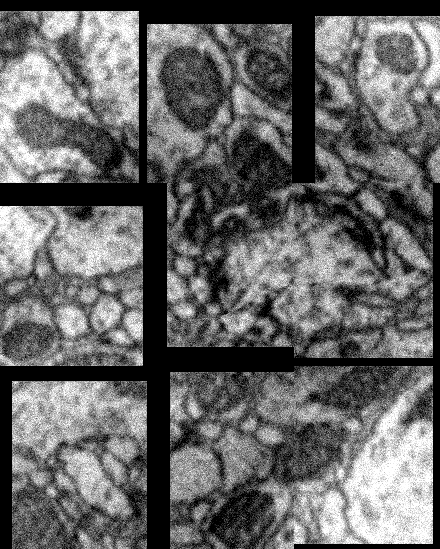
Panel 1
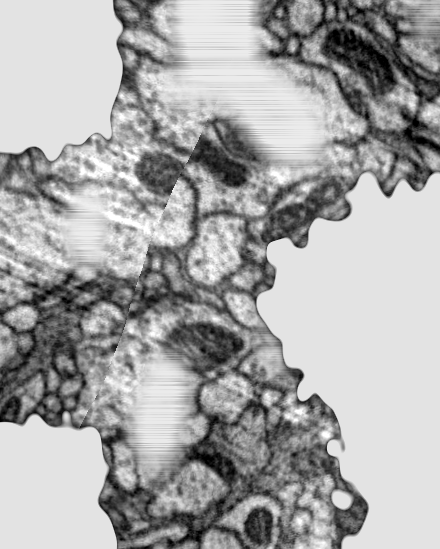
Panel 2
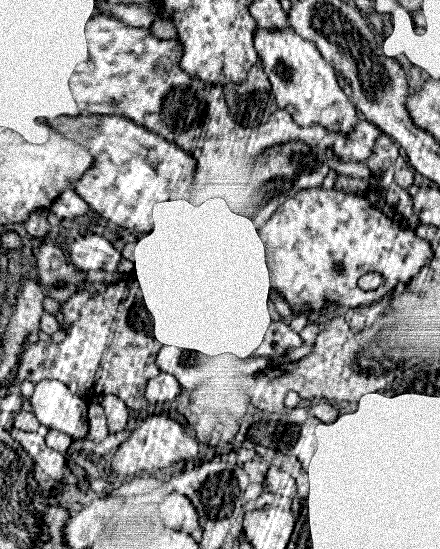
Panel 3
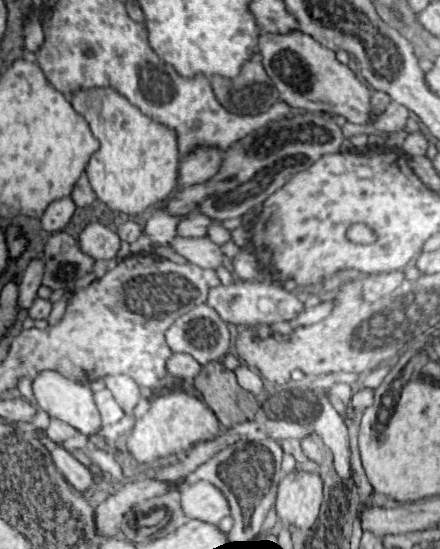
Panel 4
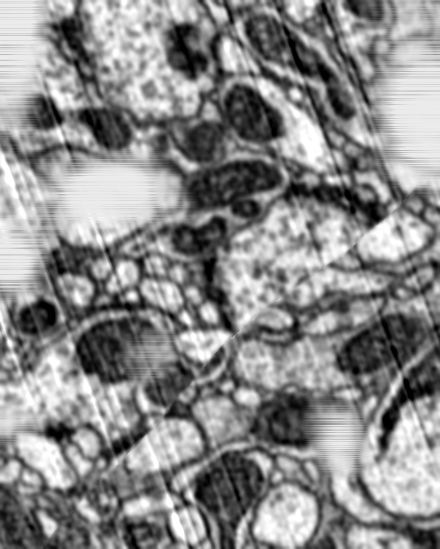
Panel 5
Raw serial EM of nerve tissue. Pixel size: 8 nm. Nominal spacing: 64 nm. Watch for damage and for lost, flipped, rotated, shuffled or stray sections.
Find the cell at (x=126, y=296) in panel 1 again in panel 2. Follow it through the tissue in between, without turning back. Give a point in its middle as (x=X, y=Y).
(x=252, y=273)

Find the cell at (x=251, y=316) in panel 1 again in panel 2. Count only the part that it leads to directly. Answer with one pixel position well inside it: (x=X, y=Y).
(x=265, y=365)

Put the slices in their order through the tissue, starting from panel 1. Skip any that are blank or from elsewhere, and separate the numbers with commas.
1, 5, 4, 3, 2

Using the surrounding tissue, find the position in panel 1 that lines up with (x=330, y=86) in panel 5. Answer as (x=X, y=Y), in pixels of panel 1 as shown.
(x=354, y=125)

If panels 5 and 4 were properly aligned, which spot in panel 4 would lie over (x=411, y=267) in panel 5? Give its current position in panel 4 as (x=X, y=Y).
(x=433, y=245)

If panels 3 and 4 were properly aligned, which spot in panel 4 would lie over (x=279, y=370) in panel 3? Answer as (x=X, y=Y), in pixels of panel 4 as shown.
(x=283, y=341)

